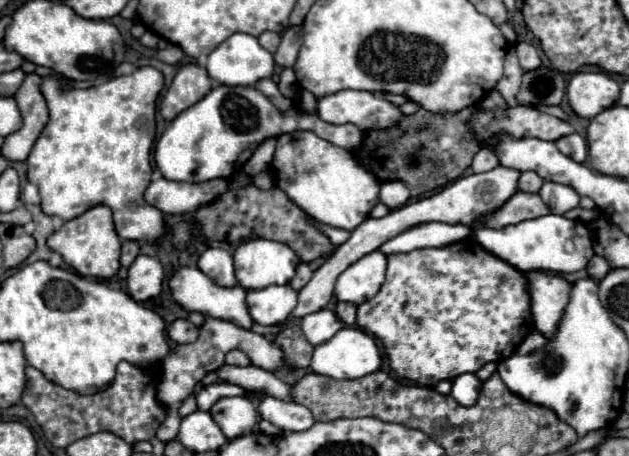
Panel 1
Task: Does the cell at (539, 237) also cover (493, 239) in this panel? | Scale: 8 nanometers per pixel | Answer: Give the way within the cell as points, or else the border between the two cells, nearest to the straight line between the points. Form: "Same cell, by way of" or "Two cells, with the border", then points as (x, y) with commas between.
Same cell, by way of (521, 239)

